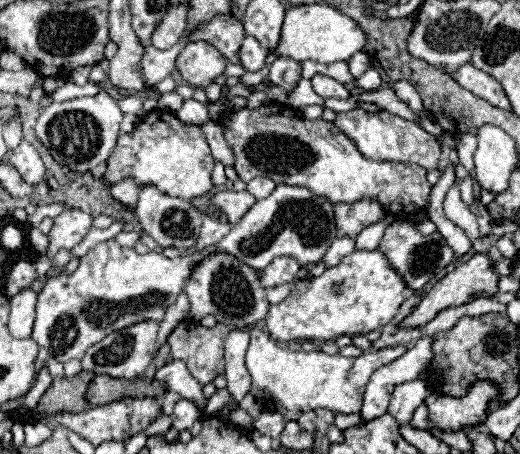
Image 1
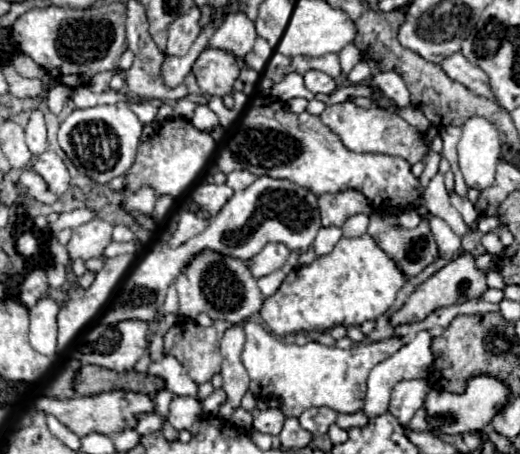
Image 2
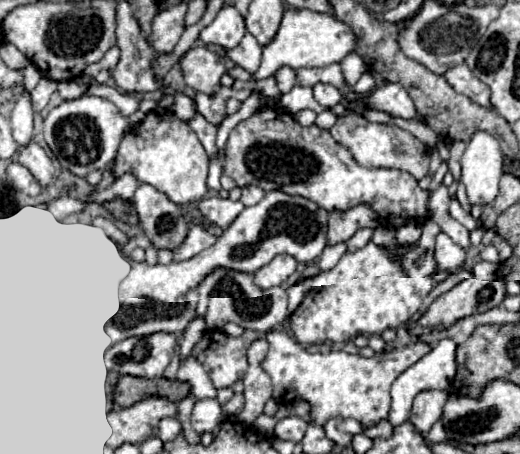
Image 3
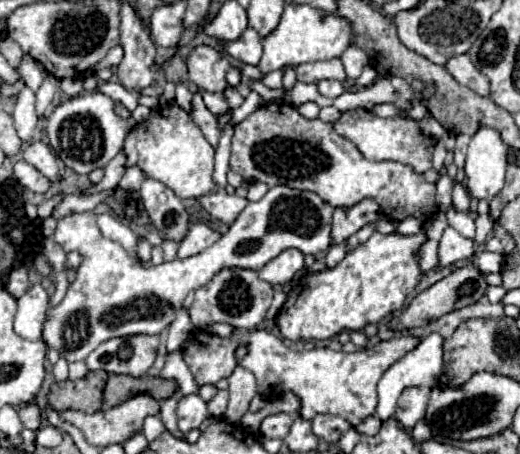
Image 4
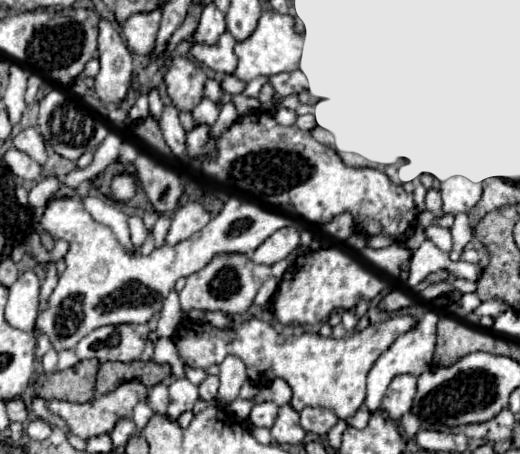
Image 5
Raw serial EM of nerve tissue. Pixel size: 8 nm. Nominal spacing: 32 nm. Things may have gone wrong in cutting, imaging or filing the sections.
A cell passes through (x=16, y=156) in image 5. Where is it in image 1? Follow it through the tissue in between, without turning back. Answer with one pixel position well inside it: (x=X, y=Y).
(x=12, y=181)

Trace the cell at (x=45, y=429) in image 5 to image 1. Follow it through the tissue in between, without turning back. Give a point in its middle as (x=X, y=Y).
(x=36, y=432)

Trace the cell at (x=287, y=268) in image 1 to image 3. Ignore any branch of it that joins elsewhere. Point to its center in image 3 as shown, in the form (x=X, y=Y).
(x=283, y=267)

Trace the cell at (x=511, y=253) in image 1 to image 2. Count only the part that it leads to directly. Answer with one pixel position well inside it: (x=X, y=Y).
(x=491, y=241)

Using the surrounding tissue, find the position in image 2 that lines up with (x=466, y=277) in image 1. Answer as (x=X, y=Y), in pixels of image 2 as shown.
(x=456, y=275)

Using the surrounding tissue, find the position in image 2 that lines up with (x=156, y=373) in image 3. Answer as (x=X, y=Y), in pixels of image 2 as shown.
(x=127, y=364)

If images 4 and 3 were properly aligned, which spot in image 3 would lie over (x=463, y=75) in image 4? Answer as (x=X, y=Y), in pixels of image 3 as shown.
(x=460, y=83)

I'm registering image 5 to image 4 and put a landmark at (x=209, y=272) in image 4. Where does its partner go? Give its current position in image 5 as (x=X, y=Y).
(x=199, y=258)

